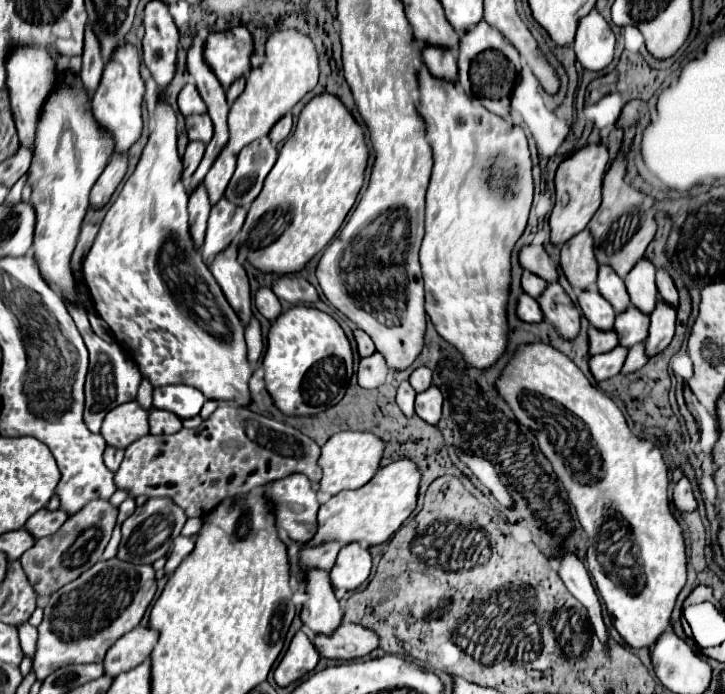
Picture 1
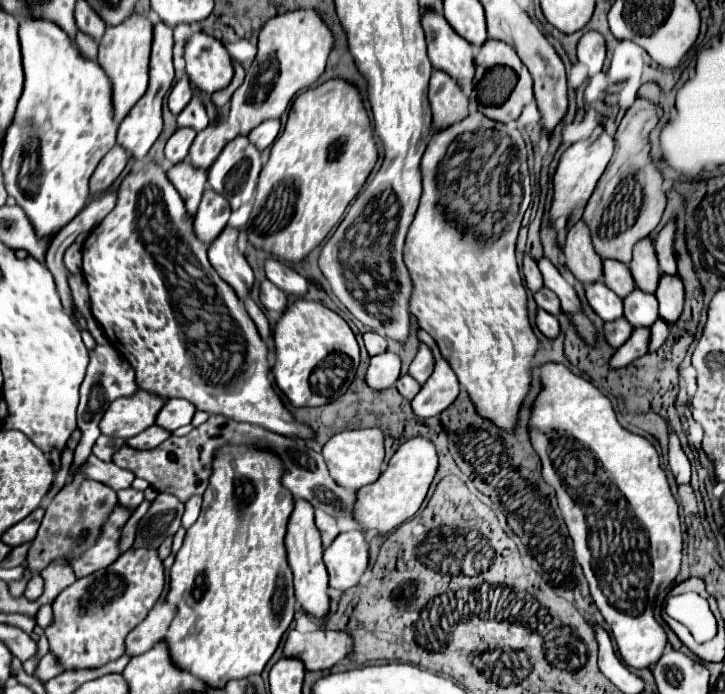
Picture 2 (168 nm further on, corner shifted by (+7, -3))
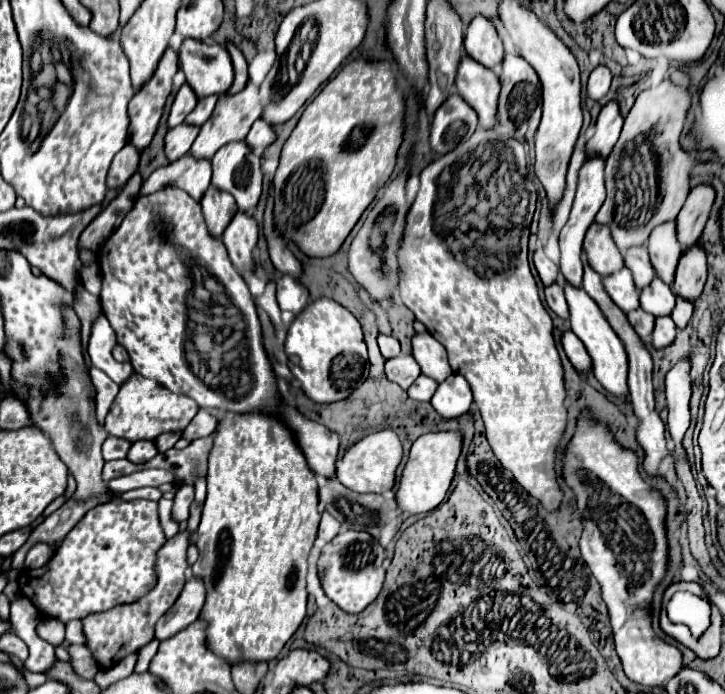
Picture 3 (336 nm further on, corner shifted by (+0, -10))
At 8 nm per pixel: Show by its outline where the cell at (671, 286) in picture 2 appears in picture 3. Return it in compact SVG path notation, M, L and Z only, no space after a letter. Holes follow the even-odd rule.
M697 242L695 248L689 248L679 258L679 266L673 282L673 294L679 300L695 302L701 296L701 290L705 284L705 268L707 268L705 252L703 252L703 246Z

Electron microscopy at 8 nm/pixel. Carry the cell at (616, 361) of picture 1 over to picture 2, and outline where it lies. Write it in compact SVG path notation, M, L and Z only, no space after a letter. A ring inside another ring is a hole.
M634 329L632 337L610 359L610 365L612 367L628 365L630 361L646 355L648 353L648 345L650 345L650 329Z

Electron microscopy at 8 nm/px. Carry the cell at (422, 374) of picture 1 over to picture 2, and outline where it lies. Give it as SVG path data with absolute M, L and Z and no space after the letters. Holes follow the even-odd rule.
M420 343L418 353L416 353L414 361L410 363L408 373L410 373L420 385L424 385L424 383L428 381L428 377L432 375L432 371L434 371L434 353L432 353L432 349L430 349L426 343Z

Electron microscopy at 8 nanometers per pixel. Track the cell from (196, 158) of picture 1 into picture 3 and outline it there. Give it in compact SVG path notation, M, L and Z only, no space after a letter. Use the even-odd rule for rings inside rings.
M179 124L175 128L169 128L167 136L165 136L165 154L169 158L169 162L179 160L181 156L185 156L191 148L191 144L195 142L199 134L197 126L189 126L189 124Z

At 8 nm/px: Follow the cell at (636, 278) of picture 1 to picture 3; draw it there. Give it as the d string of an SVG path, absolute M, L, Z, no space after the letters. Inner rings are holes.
M675 222L657 226L647 240L647 250L655 276L661 278L665 284L671 284L677 268L677 260L683 254L679 242L675 240Z

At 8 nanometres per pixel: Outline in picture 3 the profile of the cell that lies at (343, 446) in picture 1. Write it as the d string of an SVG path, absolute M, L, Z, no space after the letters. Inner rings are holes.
M381 430L381 432L373 432L369 436L365 436L363 440L359 440L357 444L353 444L351 448L345 450L343 458L337 462L335 468L335 478L361 494L381 494L385 490L391 490L395 484L395 470L401 462L401 442L397 438L397 434L393 430Z

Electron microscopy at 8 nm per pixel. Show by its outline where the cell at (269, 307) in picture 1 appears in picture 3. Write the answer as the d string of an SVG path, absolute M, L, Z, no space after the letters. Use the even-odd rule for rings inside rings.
M281 276L277 280L277 304L281 310L299 314L307 306L307 302L309 292L297 280L291 280L291 276Z

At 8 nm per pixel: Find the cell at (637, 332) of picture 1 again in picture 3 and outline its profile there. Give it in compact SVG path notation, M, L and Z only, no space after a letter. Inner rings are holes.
M653 280L647 288L641 290L639 302L641 302L641 308L655 318L669 316L675 308L675 296L671 288L661 280Z

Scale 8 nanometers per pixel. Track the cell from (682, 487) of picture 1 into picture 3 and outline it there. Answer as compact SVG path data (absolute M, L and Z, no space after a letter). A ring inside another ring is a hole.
M689 360L677 362L667 372L667 428L671 434L671 456L687 458L683 448L683 434L689 428L689 398L691 398L691 380L689 380Z

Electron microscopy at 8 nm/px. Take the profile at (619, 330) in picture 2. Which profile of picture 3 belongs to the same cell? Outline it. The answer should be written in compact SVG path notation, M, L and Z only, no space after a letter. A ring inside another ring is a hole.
M637 308L635 312L627 314L627 320L629 320L629 324L633 326L633 330L637 332L637 336L643 342L651 340L651 332L653 332L653 324L655 324L653 316L647 316L647 312L643 312L641 308Z

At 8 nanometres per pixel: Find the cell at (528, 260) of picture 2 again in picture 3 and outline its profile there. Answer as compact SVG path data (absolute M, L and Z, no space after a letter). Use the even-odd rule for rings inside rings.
M537 248L535 254L533 254L533 264L535 264L535 270L539 272L539 278L543 282L543 286L549 286L549 284L555 284L555 278L559 274L559 268L545 256L543 248Z

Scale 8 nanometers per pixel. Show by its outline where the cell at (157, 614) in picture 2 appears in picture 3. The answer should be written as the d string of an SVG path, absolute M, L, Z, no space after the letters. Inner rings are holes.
M189 578L183 586L183 592L179 594L177 602L161 616L161 620L155 624L155 638L167 640L169 636L175 636L189 624L193 624L201 612L205 600L205 588L199 578Z

